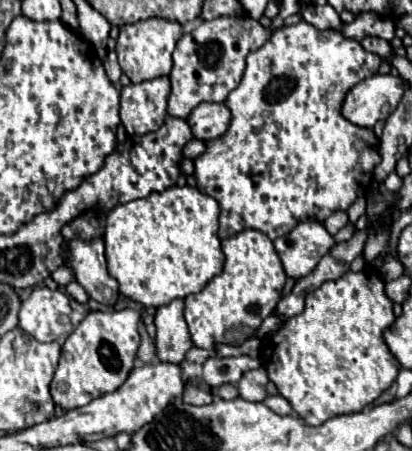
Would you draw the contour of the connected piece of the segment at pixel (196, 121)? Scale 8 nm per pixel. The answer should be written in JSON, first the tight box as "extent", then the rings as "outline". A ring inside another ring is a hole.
{"extent":[188,103,232,141],"outline":[[[200,103],[188,117],[192,133],[196,139],[210,141],[226,133],[232,113],[226,103]]]}

